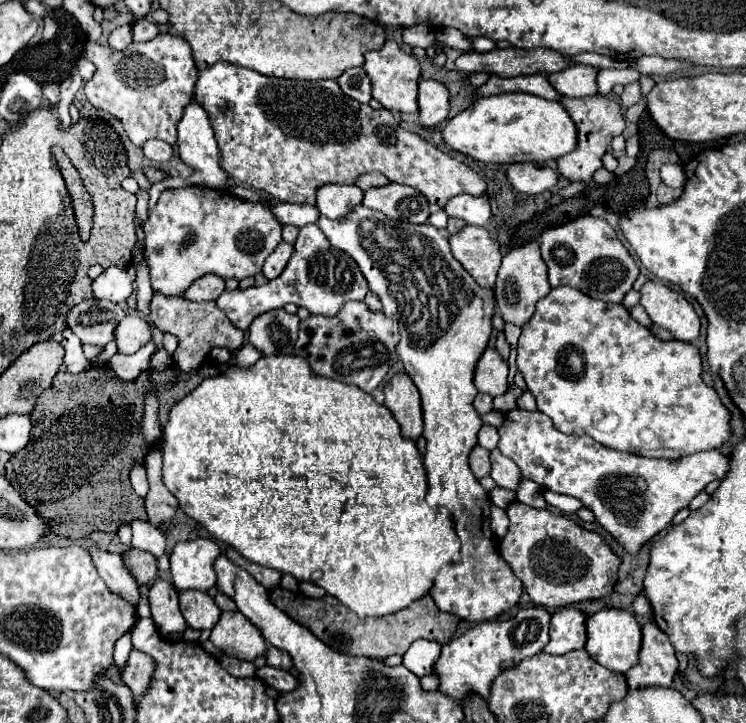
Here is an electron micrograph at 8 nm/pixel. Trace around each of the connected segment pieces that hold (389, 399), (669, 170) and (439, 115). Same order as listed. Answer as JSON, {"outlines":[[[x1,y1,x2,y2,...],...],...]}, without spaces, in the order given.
{"outlines":[[[394,375,386,387,384,387,384,395,386,395,386,407,390,409,390,413,394,415,394,419,400,423,402,435,406,439,418,441,418,437,422,435,422,407,420,407,420,393,416,389,416,385,408,379,408,375]],[[672,163,662,165,660,177,668,187,684,187,684,183,686,183,686,175,684,175,682,165,672,165]],[[434,79,420,81,418,91,418,107,420,107,420,123,426,127,434,127,448,117,450,111,450,93,448,89]]]}

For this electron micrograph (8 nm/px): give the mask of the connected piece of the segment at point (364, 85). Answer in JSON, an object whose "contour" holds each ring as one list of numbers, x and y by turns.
{"contour":[[364,67,346,69,346,71,340,75,338,85,340,85,340,89,342,89,348,97,352,97,352,99,356,99,356,101,360,101,360,103,368,103,368,101,372,99,372,95,370,95,370,91,372,91,370,79,368,79]]}

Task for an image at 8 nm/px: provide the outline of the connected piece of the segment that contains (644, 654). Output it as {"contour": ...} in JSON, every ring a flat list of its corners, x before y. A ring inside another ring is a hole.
{"contour":[[652,621,642,625,642,647,638,665,626,673,630,687,670,687,678,673,676,649,668,641,668,635]]}

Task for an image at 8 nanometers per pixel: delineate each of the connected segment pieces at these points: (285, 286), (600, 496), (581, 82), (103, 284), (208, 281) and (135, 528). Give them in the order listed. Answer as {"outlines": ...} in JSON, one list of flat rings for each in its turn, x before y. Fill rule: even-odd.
{"outlines":[[[304,225,298,233,294,249,296,251,290,257,288,265,284,267,282,275,276,277,274,281,268,281,262,287,224,291,216,299,218,307,222,307,222,311,238,329,246,331,254,317,272,309,280,309,286,303,296,303,298,307,306,307,310,313,334,315,338,307,342,307,346,301,352,301,352,299,364,301,368,293,368,283,362,271,356,267,356,261,344,251,332,247,318,225]],[[518,407,506,413,504,423,498,427,498,435,500,435,498,441,500,453,512,459,520,467,526,479,536,481,542,489,550,489,554,493,580,499,582,505,594,513,596,523,610,537,614,537,614,541,622,545,630,555,638,555,642,545,650,541,654,535,658,535,662,529,666,529,672,523,674,515,680,509,688,507,688,503,696,497,698,491,702,491,710,481,722,479,728,471,728,459,716,449,686,455,680,459,648,459,648,457,608,449,590,437,564,435,556,431,552,419,548,419,544,413,526,411]],[[570,65,564,71,548,75,548,79,560,95,582,99,598,95,598,85,596,85,598,71,600,69,592,65]],[[108,267,100,277,94,279,92,291,96,299,108,299,112,303,122,303,132,295,134,283,134,267]],[[208,273,196,279,188,287,188,291,184,291,184,297,190,301,214,301,222,291,224,291,224,279]],[[132,521,130,527,132,527,132,547,144,549,154,557,160,557,164,553,166,539,154,525,150,525,148,521]]]}

